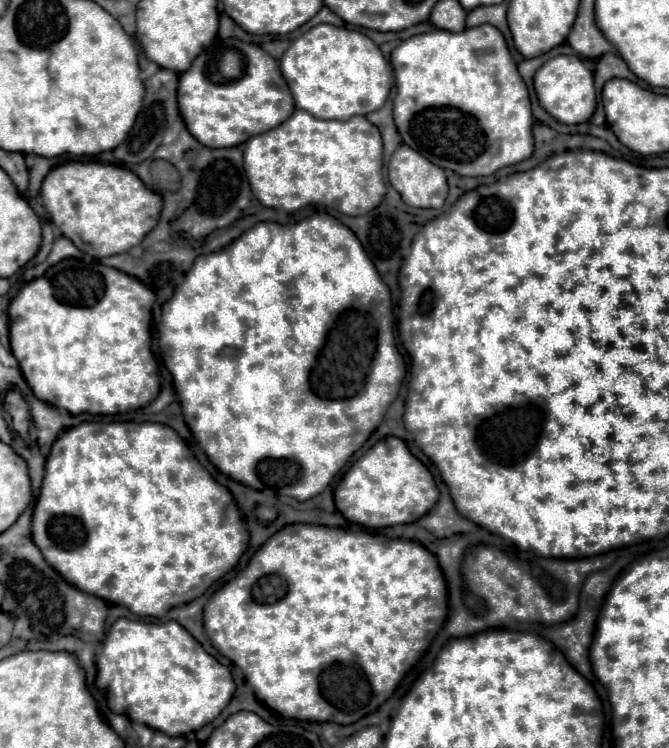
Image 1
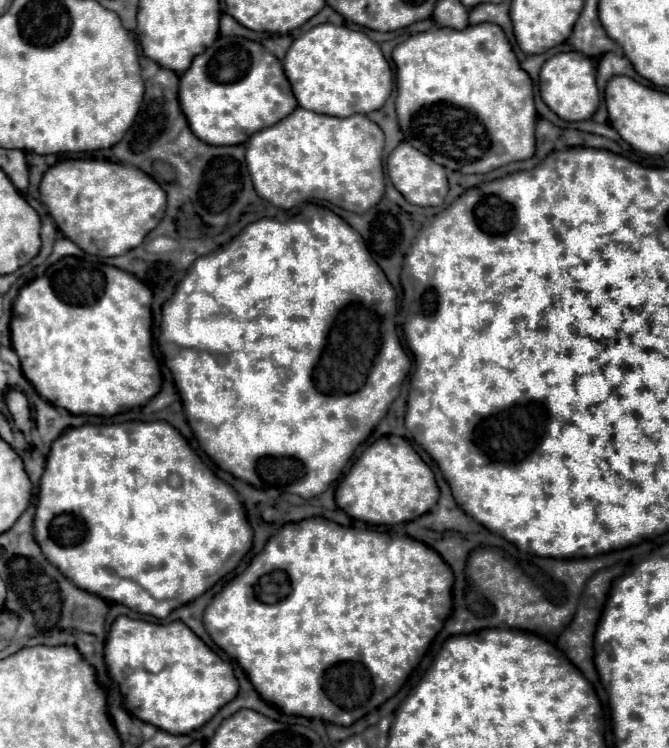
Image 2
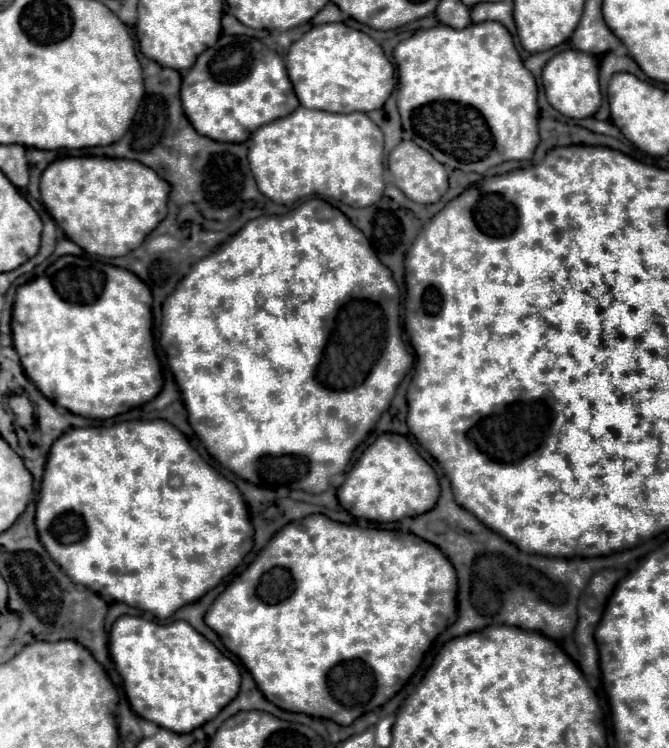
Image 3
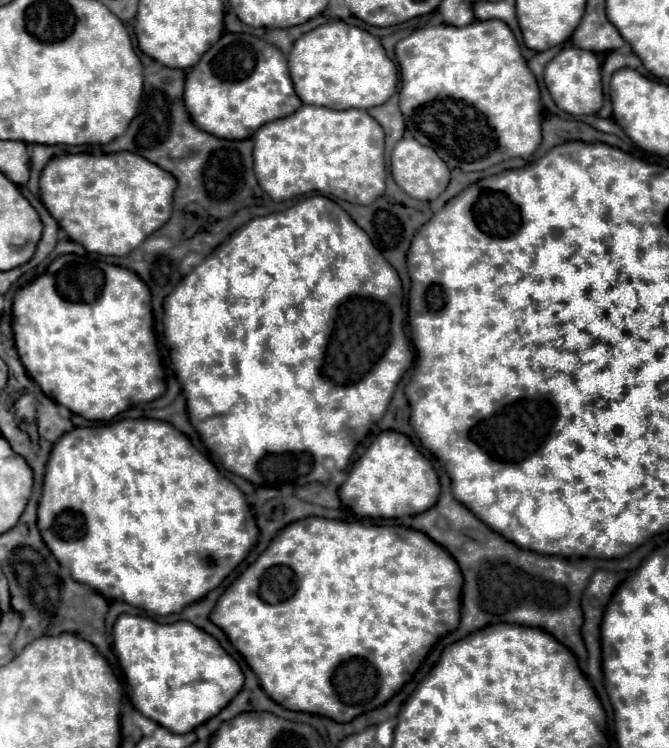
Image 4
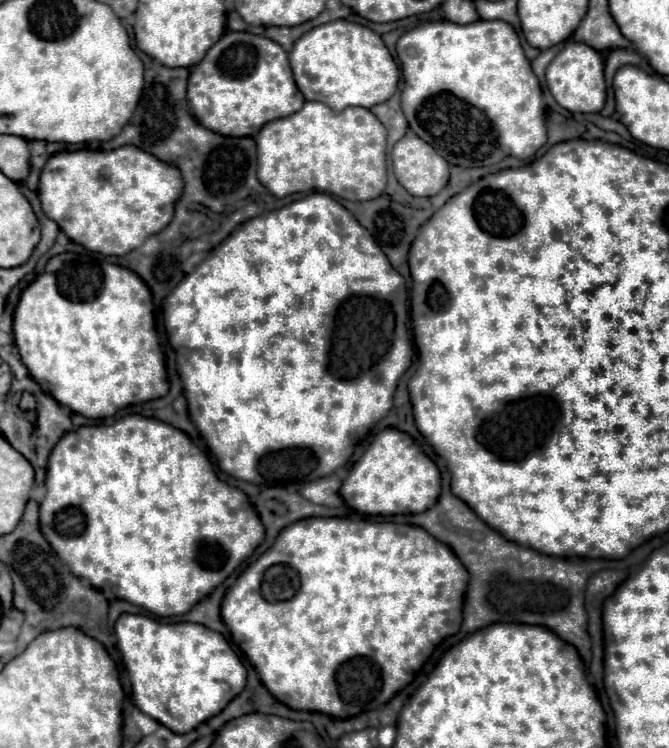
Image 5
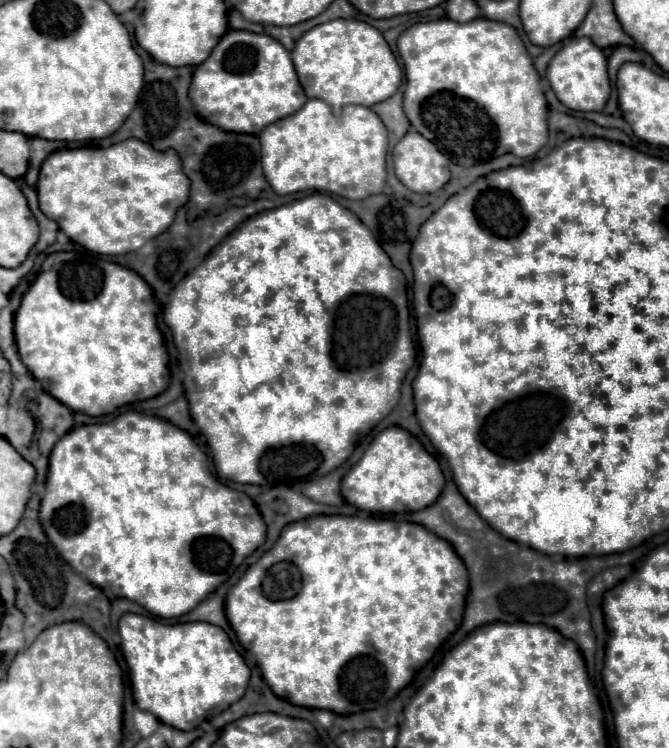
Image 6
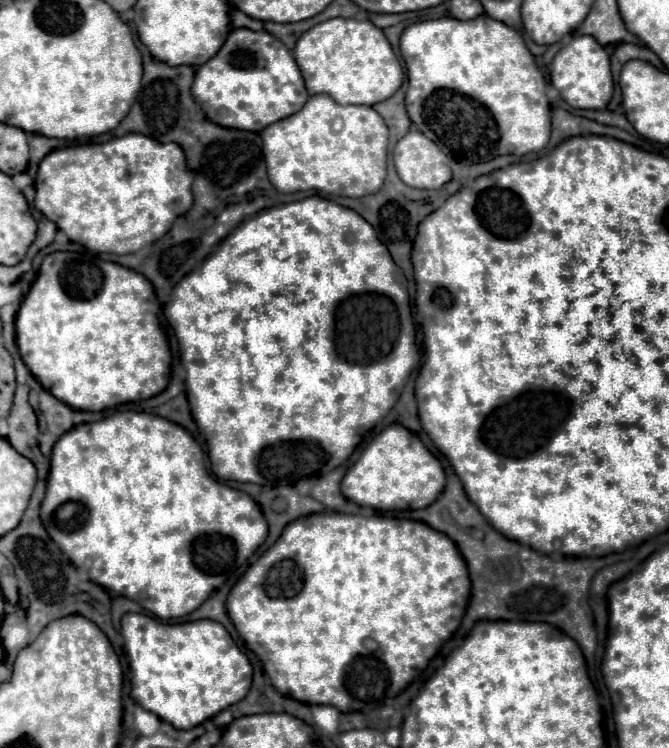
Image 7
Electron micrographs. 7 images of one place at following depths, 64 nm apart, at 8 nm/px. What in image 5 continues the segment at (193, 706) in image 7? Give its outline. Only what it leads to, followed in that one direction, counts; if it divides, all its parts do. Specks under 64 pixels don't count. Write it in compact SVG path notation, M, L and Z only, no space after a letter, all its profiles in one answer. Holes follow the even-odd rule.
M122 614L116 622L118 650L126 664L136 706L172 728L190 732L220 714L246 686L246 668L228 640L202 624L162 624L140 614Z

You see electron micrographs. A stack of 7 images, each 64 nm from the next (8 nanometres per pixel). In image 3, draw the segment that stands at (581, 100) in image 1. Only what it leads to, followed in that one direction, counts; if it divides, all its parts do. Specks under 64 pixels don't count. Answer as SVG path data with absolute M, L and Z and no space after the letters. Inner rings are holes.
M564 50L556 54L542 72L542 84L548 102L568 118L588 118L594 116L602 104L600 84L598 84L598 60L592 54L580 50Z

